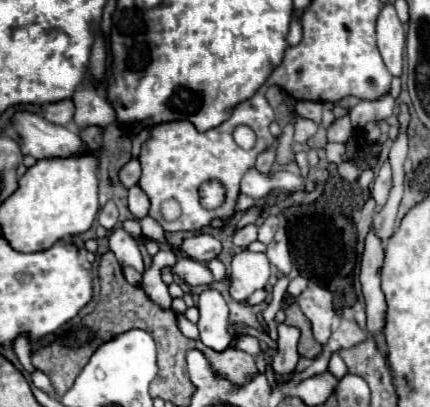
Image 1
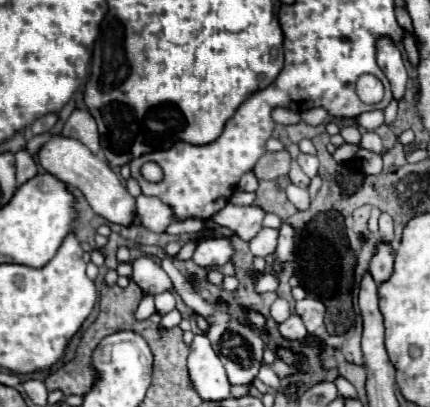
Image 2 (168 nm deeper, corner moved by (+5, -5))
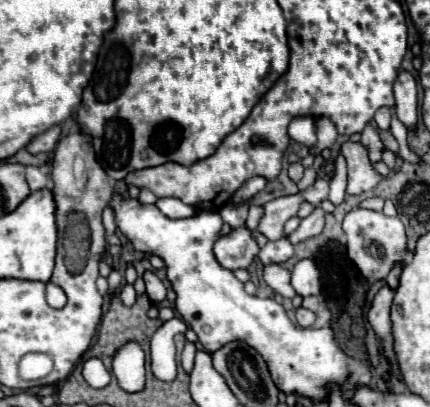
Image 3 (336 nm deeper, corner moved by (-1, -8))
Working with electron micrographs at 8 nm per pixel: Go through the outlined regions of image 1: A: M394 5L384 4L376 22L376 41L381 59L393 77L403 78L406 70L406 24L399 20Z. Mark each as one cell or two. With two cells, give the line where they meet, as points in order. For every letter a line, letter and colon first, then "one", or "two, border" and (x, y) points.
A: one

